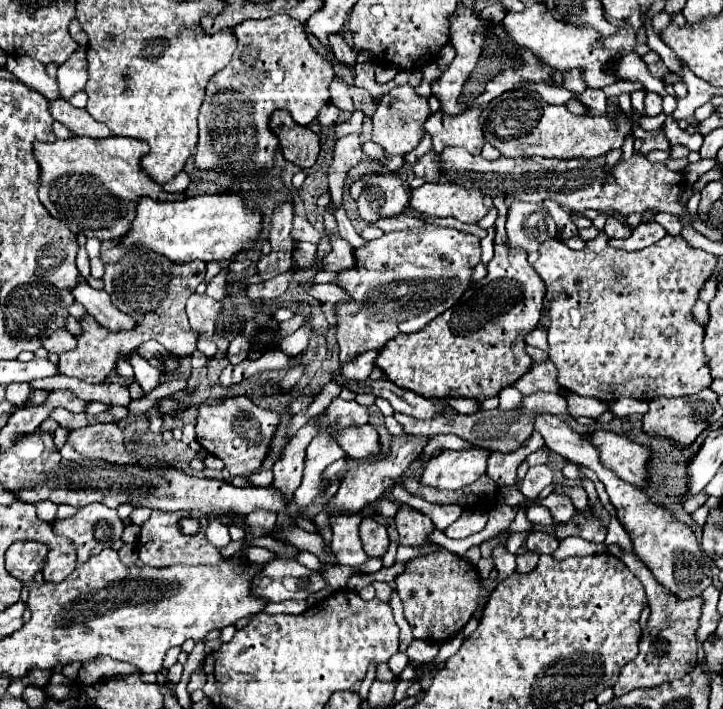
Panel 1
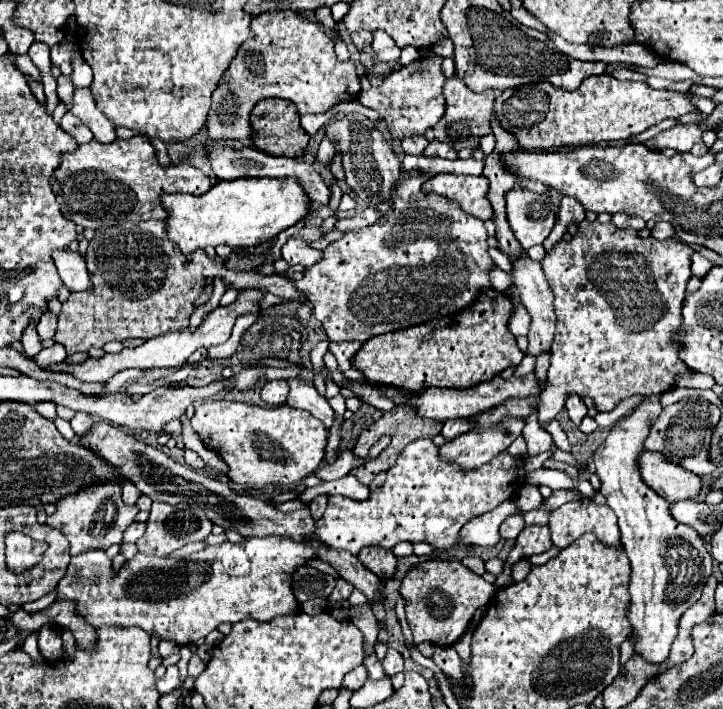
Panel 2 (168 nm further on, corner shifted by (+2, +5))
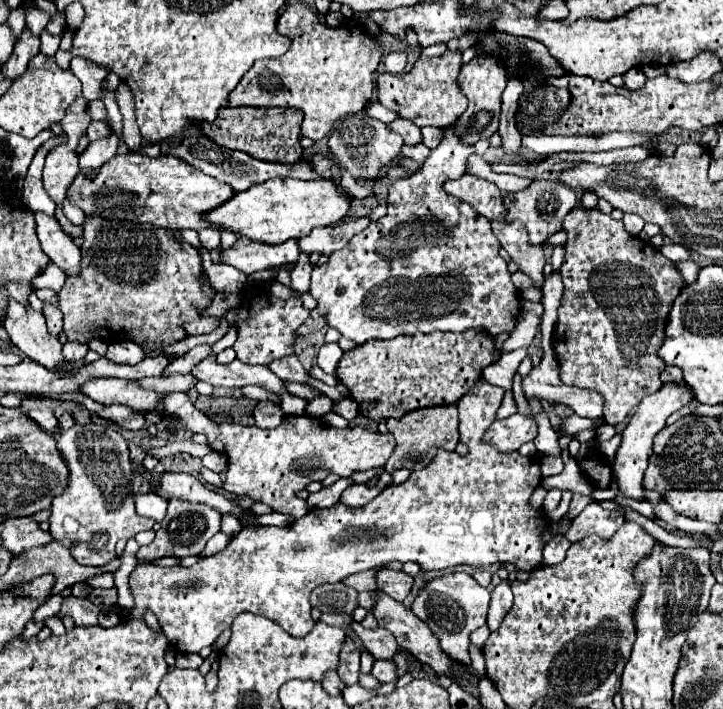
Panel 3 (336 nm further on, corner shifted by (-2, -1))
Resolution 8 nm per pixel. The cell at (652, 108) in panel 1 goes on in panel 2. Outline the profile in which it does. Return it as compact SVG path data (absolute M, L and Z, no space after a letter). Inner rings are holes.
M604 73L604 75L592 75L592 77L584 79L584 83L574 91L554 87L552 83L532 83L528 87L508 89L496 99L494 115L506 131L512 131L512 135L518 139L518 143L524 151L532 151L532 149L554 147L554 145L562 147L562 145L586 145L586 143L628 139L664 119L670 119L670 117L676 119L680 115L698 111L696 105L690 101L690 95L694 95L694 93L692 91L676 93L676 91L652 89L648 83L642 83L642 81L616 81L614 77Z

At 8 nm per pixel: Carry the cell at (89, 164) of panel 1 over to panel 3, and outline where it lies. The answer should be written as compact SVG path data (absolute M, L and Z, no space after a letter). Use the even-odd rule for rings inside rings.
M130 151L126 155L114 155L112 161L104 163L92 177L80 173L66 189L66 197L72 205L80 207L84 215L98 215L108 219L126 219L138 223L152 223L164 229L206 229L212 227L202 221L200 215L226 203L234 195L228 183L220 183L200 169L180 161L172 155L148 157L146 153Z

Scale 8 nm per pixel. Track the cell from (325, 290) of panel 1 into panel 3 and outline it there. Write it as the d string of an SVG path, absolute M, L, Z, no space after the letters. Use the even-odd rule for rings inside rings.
M86 217L84 225L84 245L82 245L82 271L78 277L66 277L66 285L62 287L62 291L58 291L58 305L60 311L64 313L64 333L68 341L78 341L78 343L86 343L90 339L102 339L106 343L112 341L136 341L136 345L144 347L144 345L168 345L168 341L180 341L180 337L188 337L184 325L188 321L194 321L198 317L202 317L202 313L208 309L208 305L212 303L212 287L210 281L206 279L206 271L202 267L202 257L200 251L196 247L192 247L190 243L186 243L180 235L180 231L172 231L172 229L156 229L152 225L138 225L134 221L108 221L108 219L100 219L100 217Z

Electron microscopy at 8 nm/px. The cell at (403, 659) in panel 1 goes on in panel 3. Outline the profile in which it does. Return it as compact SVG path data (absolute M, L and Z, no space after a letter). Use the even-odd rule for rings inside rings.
M378 659L378 661L374 663L372 675L374 675L380 683L392 683L392 681L398 679L396 665L392 665L392 659Z

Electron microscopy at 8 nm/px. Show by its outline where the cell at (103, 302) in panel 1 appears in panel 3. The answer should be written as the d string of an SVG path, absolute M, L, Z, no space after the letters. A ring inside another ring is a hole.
M38 211L36 231L42 243L42 251L54 265L58 265L66 275L80 273L80 247L74 245L72 237L62 231L60 223L54 217Z

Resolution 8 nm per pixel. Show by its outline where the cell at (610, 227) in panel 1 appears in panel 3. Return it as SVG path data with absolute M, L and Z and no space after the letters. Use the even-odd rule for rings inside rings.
M624 215L622 221L624 221L626 231L632 233L632 235L638 235L642 231L642 227L644 227L644 221L638 215Z

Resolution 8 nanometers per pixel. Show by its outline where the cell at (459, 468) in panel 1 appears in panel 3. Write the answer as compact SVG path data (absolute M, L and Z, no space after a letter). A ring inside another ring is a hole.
M514 413L502 421L494 421L484 433L484 441L494 449L498 449L500 453L516 451L520 445L532 441L534 437L536 437L536 421L520 413Z

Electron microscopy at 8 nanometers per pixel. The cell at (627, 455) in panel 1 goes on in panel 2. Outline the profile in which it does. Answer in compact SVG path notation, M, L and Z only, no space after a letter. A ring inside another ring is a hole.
M642 451L640 473L646 485L650 485L668 503L696 499L702 489L702 479L684 471L680 465L668 463L662 455Z

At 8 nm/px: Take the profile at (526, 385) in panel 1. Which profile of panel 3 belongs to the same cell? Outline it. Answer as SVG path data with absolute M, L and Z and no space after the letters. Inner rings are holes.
M492 221L492 231L498 237L500 245L508 251L512 261L518 265L522 273L526 273L532 279L532 285L536 289L542 289L544 285L544 251L542 247L534 247L528 243L528 235L524 225L518 221L506 223L506 221Z

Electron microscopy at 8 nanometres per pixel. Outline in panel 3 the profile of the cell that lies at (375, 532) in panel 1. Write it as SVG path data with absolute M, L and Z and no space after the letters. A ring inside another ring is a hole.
M382 567L376 571L376 583L392 599L404 601L404 597L408 595L408 591L412 587L412 577L404 571L394 571L394 569Z

